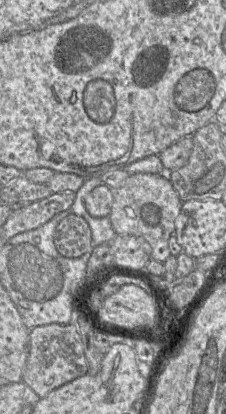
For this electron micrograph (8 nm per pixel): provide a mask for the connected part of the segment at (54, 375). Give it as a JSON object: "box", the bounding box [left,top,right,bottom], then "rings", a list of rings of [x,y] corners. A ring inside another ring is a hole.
{"box":[22,323,89,398],"rings":[[[51,323],[34,327],[29,332],[29,354],[22,381],[40,398],[54,389],[89,373],[81,336],[74,324]]]}

